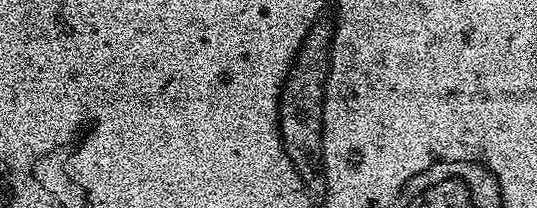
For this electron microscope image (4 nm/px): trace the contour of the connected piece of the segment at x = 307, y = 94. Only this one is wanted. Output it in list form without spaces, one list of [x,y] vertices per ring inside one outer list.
[[[318,22],[309,29],[307,38],[295,58],[293,68],[281,88],[279,123],[281,141],[285,144],[291,162],[306,185],[313,190],[325,187],[325,173],[321,162],[322,102],[325,101],[325,79],[329,76],[329,58],[333,50],[333,24]]]

